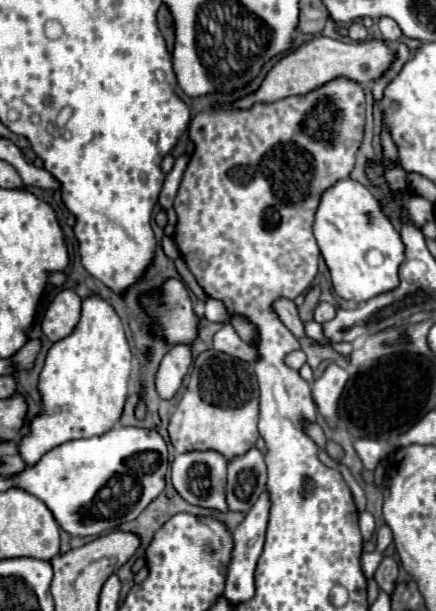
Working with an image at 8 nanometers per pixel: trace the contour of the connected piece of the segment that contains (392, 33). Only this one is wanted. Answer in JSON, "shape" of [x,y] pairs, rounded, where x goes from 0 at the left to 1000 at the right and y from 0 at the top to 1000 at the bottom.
{"shape":[[[894,28],[872,29],[872,52],[876,52],[881,65],[894,65],[894,69],[908,69],[922,59],[917,43]]]}

